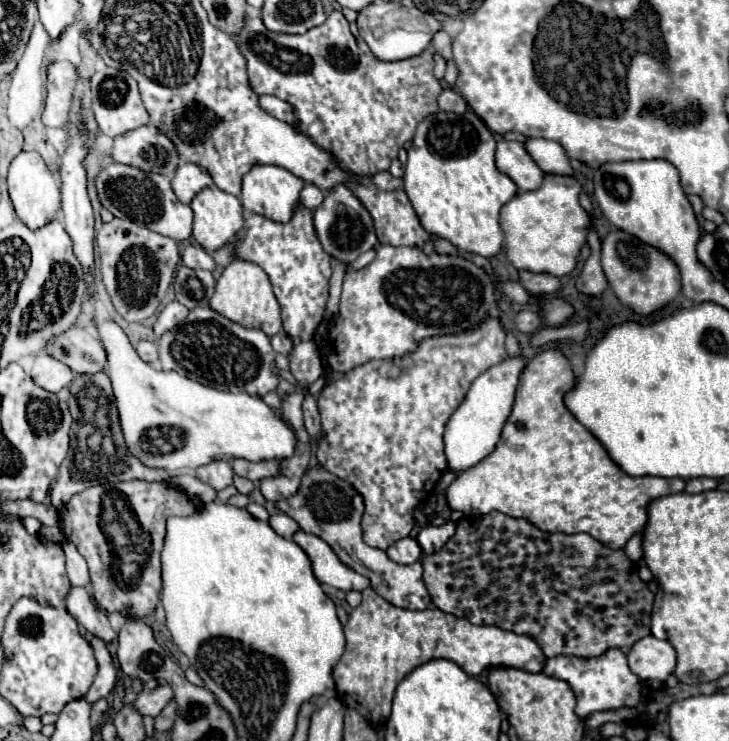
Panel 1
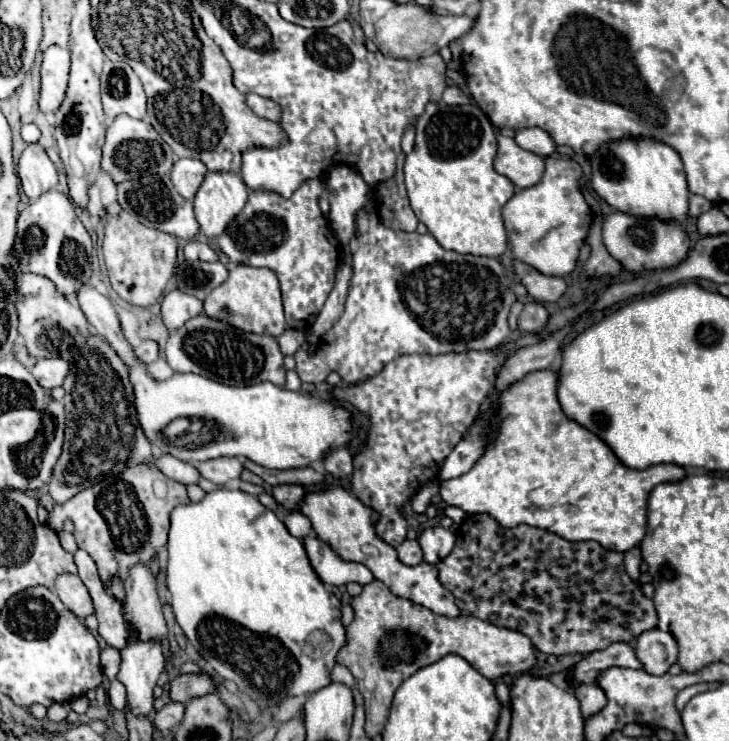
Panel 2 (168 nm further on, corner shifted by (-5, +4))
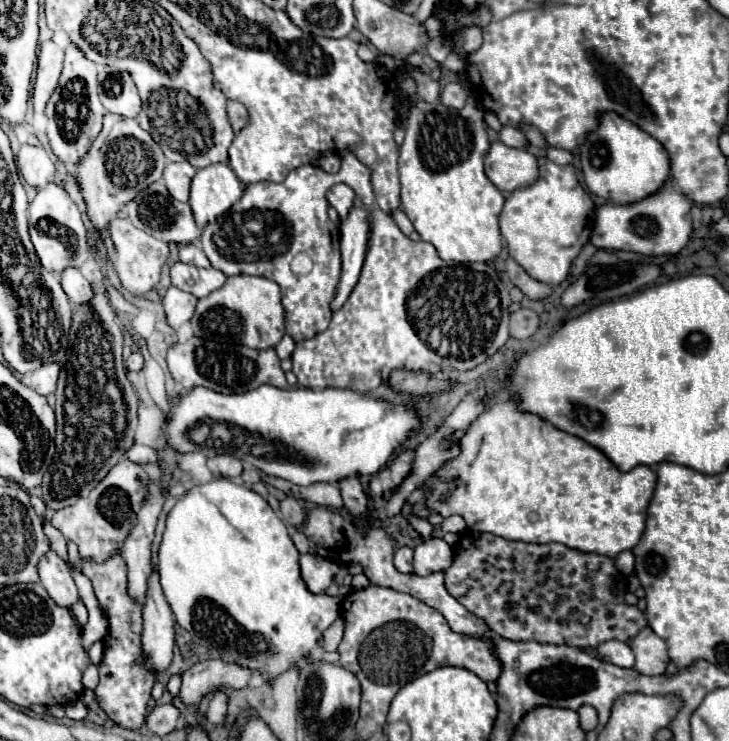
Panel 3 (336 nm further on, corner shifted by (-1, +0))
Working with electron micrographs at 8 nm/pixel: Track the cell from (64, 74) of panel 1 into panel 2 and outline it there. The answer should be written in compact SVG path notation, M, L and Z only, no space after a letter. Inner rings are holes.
M49 46L43 52L41 98L39 98L41 112L57 112L57 108L61 106L69 80L69 60L71 60L69 50L59 46Z

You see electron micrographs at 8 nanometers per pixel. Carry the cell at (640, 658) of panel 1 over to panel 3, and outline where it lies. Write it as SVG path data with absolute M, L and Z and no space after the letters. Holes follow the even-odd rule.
M649 626L643 628L629 646L635 652L635 670L645 676L657 676L665 674L665 668L669 664L667 646L663 638L659 638Z

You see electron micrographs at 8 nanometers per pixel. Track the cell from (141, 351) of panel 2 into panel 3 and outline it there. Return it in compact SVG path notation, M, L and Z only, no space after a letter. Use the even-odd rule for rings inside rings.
M131 352L131 354L125 358L125 368L127 368L129 372L141 370L141 368L143 368L143 356L141 356L141 352Z

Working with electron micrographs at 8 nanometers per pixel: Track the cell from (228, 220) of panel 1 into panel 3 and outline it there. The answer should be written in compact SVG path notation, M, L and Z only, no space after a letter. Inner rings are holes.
M227 164L199 168L191 182L189 206L199 228L227 212L243 196L243 184Z

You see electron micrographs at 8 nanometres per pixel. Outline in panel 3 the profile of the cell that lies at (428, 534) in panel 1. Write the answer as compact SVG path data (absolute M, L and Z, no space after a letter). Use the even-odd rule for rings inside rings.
M431 538L421 542L415 548L415 560L413 560L413 574L417 576L429 576L433 572L447 570L453 562L453 548L441 538Z

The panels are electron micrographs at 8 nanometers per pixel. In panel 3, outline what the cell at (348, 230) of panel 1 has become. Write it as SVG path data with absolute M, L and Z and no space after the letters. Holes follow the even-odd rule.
M335 184L335 186L331 186L329 192L327 192L327 200L329 200L329 204L339 212L341 220L345 220L347 212L349 212L351 206L353 206L355 192L353 192L347 184Z

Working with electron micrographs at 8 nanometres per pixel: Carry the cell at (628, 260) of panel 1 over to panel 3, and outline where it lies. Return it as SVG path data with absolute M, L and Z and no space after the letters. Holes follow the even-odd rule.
M665 180L661 190L633 204L603 204L595 212L595 230L589 242L605 250L629 250L645 256L677 254L685 248L691 236L691 206L693 202L675 190L673 180Z

